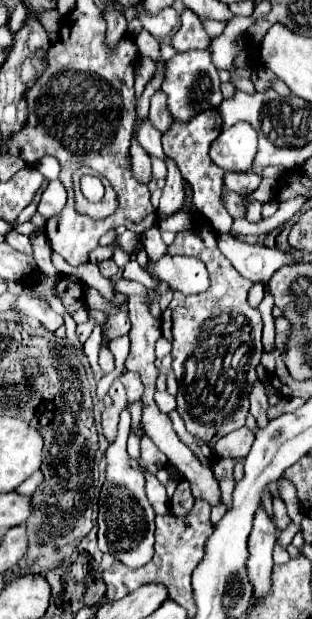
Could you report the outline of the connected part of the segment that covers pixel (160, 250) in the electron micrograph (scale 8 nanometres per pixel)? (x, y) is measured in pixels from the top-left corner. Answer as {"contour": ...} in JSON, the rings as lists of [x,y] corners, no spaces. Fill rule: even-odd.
{"contour":[[[157,227],[144,232],[142,242],[148,254],[149,262],[155,262],[166,254],[167,246],[163,242],[161,233]]]}

